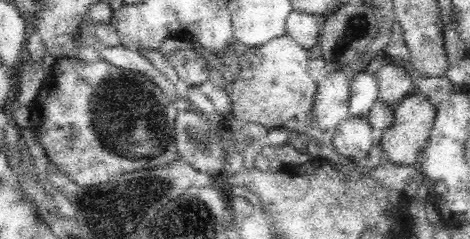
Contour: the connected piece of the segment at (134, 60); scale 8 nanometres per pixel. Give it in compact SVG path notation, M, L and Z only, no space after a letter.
M97 38L92 45L92 49L98 53L98 56L100 56L103 61L108 62L108 64L148 76L148 78L154 80L164 92L168 92L170 96L176 96L176 87L174 88L174 84L172 84L166 75L160 72L147 57L144 57L142 52L130 50L124 47L124 45L117 46L116 48L102 46Z

